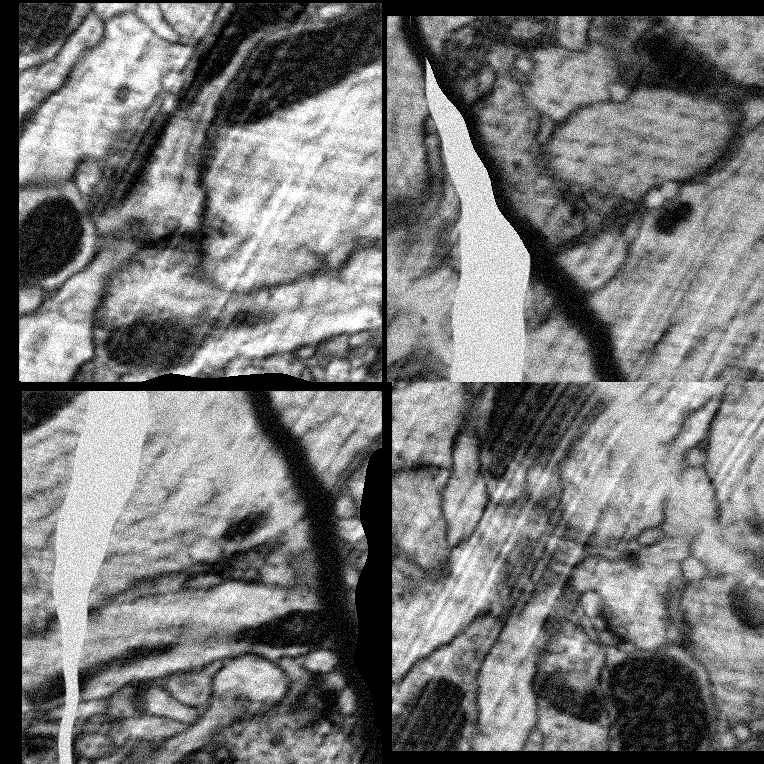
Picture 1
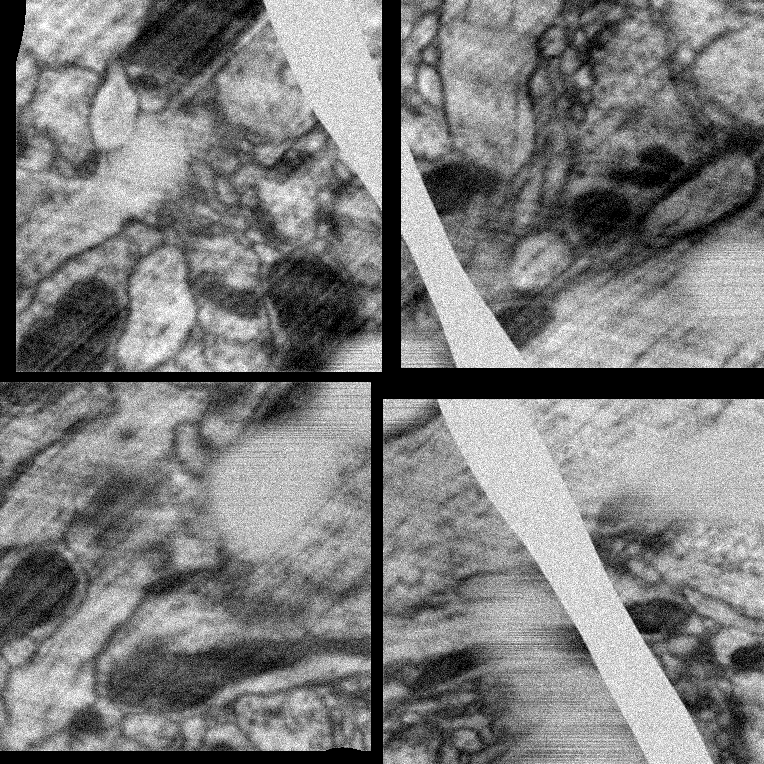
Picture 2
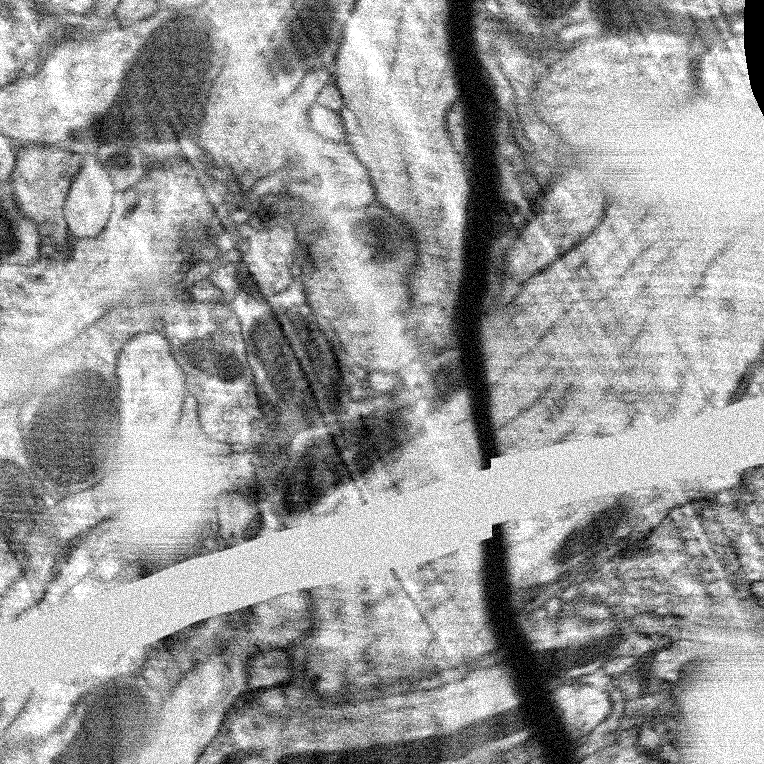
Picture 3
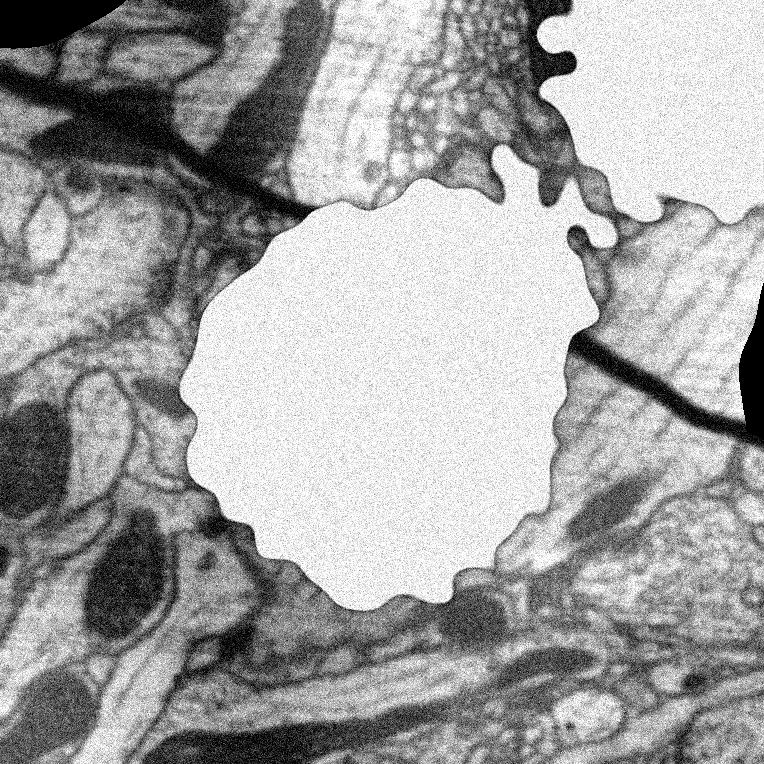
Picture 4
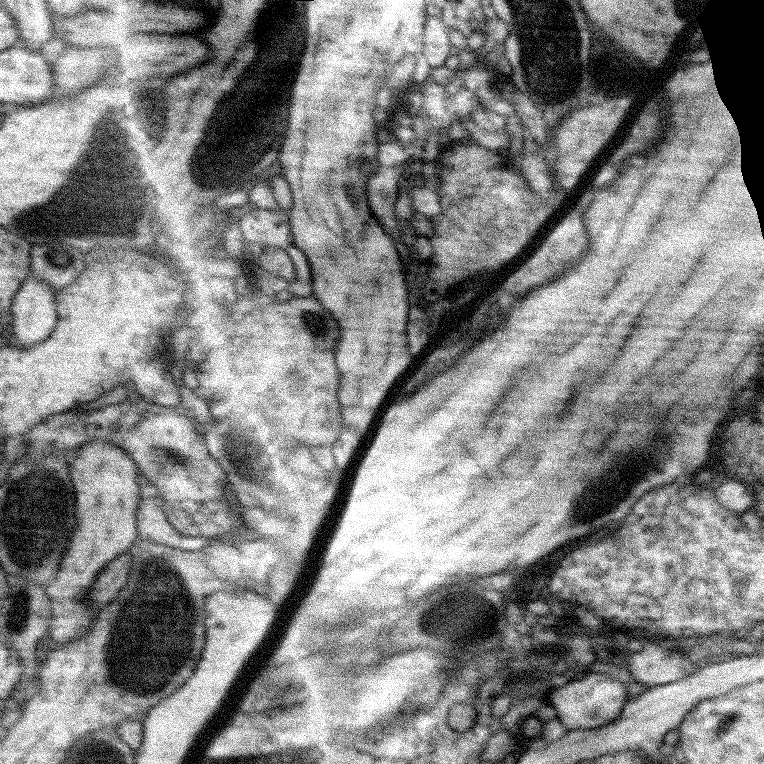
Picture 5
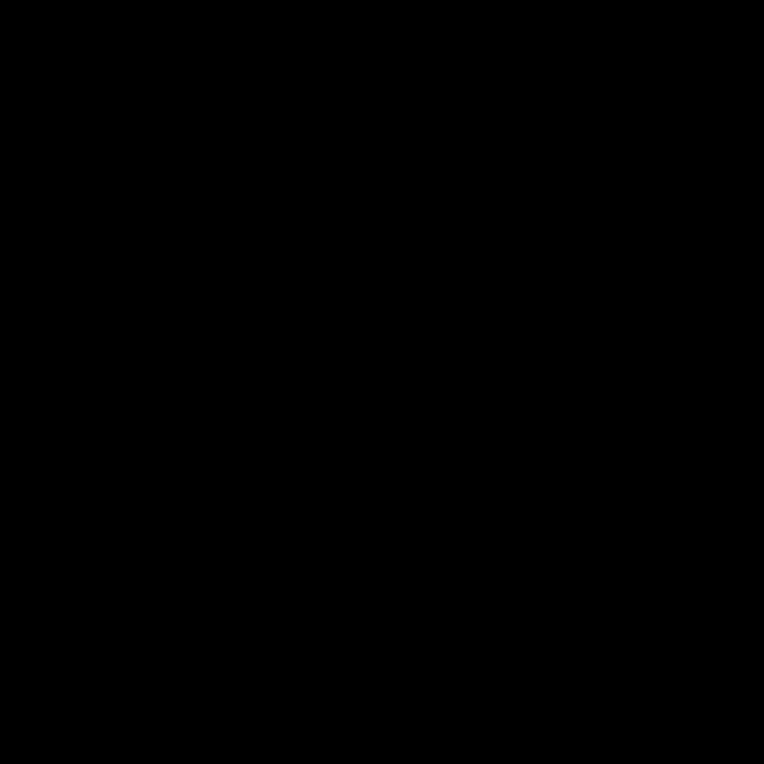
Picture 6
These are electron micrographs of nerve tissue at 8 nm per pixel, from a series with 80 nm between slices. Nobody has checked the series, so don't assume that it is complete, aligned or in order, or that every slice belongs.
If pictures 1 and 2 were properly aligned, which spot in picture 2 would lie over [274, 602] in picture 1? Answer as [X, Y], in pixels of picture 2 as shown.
[643, 589]

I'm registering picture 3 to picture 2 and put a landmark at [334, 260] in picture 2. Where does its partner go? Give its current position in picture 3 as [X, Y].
[319, 307]

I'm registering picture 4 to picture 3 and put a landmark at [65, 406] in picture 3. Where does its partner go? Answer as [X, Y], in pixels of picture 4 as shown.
[18, 436]

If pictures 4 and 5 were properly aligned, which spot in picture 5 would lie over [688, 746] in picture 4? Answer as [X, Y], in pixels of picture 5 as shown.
[689, 733]

